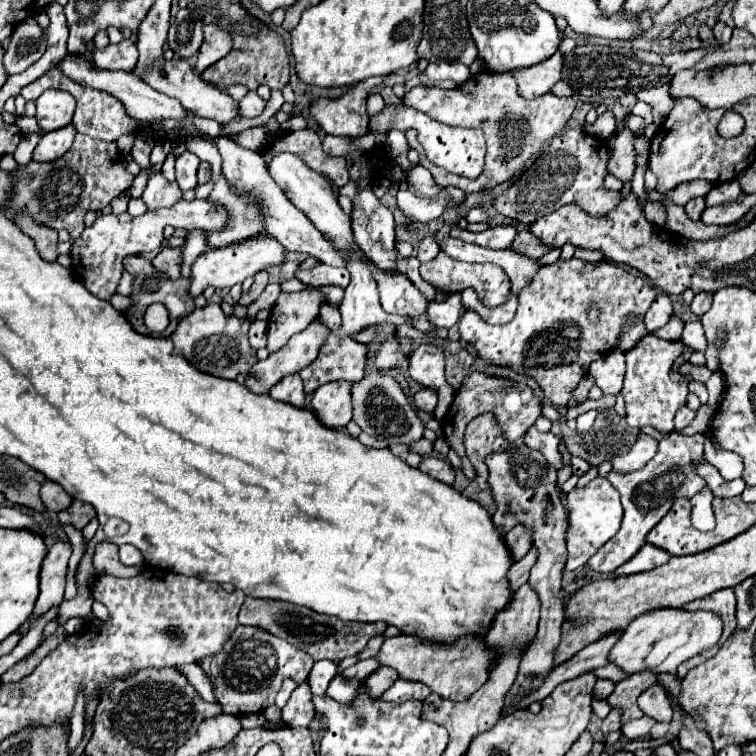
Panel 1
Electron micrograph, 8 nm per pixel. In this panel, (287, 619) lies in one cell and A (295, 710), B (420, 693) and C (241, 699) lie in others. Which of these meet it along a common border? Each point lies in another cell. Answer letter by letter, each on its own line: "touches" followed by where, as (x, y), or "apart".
A: apart
B: apart
C: touches (279, 638)

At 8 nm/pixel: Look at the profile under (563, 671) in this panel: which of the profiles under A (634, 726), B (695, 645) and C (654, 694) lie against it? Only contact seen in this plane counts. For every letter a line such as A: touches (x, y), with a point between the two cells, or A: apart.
A: apart
B: touches (612, 646)
C: apart

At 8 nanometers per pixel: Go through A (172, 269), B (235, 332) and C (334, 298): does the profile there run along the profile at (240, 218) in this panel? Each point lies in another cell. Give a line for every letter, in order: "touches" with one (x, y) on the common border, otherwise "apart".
A: apart
B: apart
C: apart

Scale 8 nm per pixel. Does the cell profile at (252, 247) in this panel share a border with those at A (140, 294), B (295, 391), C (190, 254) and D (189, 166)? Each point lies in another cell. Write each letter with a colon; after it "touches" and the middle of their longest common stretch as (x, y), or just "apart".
A: touches (189, 287)
B: apart
C: touches (195, 260)
D: apart

